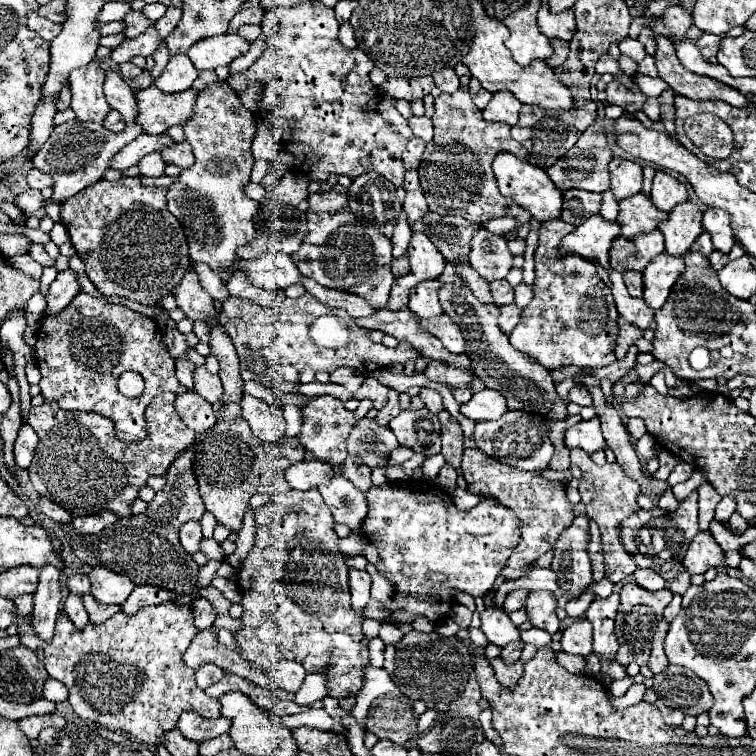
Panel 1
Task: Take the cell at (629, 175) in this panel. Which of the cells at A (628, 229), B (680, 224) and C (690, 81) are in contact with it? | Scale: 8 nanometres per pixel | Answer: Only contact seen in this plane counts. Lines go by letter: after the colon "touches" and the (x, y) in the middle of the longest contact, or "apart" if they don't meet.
A: touches (630, 196)
B: apart
C: apart

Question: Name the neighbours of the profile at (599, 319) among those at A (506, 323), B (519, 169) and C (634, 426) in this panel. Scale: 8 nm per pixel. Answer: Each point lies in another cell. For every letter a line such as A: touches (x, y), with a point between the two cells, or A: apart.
A: touches (517, 323)
B: touches (549, 219)
C: apart

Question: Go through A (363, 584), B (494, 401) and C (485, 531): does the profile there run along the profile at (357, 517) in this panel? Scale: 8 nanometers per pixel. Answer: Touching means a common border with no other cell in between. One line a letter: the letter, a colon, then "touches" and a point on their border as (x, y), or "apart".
A: apart
B: apart
C: touches (367, 512)

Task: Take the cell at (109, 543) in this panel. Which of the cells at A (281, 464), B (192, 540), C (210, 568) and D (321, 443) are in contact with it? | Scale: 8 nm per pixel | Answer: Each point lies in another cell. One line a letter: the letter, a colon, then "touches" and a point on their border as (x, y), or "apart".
A: touches (197, 479)
B: touches (179, 539)
C: touches (197, 577)
D: apart

